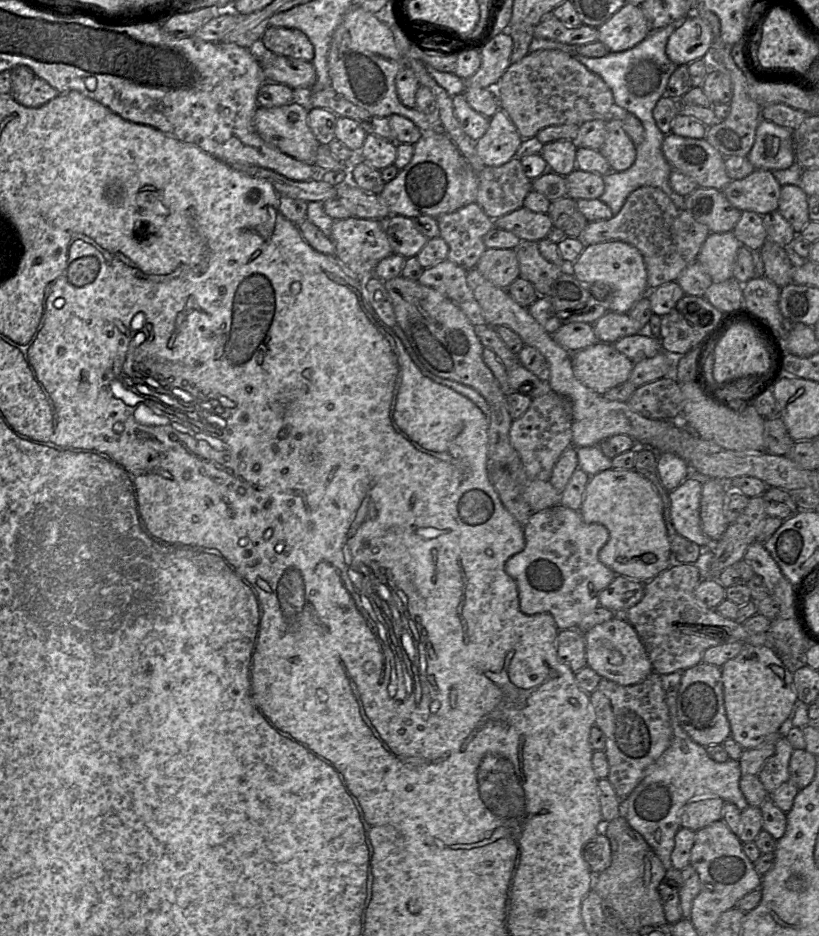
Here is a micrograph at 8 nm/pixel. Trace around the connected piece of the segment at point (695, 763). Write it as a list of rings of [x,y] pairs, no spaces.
[[[683,672],[661,675],[672,725],[670,745],[647,769],[647,775],[628,797],[620,801],[621,815],[645,839],[666,870],[672,869],[671,853],[675,846],[675,836],[682,827],[681,815],[688,802],[700,797],[720,797],[741,811],[749,806],[740,789],[742,774],[739,760],[729,759],[724,763],[714,761],[709,757],[706,747],[693,741],[678,720],[677,697]]]

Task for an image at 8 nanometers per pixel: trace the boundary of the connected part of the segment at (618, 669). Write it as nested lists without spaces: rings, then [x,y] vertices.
[[[615,618],[594,626],[584,633],[587,666],[601,677],[619,685],[634,685],[644,681],[652,672],[646,649],[633,626]]]

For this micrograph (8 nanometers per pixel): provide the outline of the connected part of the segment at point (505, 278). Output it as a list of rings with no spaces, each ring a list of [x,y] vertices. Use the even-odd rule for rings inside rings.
[[[486,249],[475,268],[492,284],[506,290],[520,277],[514,249]]]

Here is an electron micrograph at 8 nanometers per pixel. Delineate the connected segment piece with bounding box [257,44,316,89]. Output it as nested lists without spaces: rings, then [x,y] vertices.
[[[257,46],[257,59],[263,69],[266,81],[274,81],[292,89],[311,88],[316,81],[312,62],[276,54]]]

